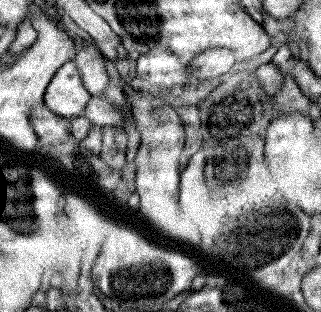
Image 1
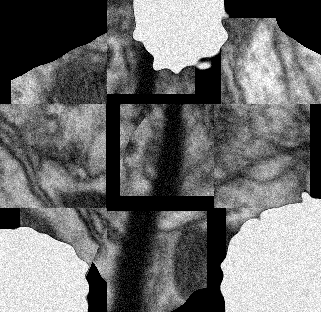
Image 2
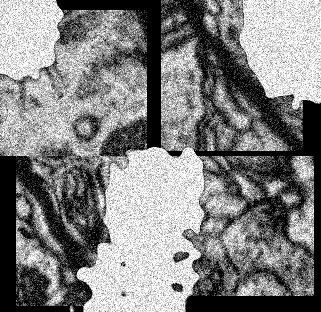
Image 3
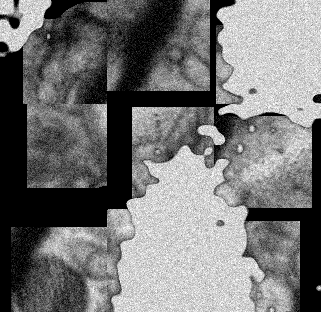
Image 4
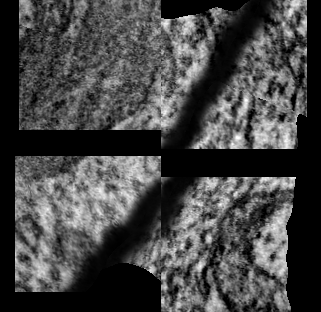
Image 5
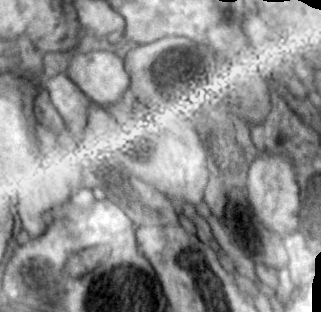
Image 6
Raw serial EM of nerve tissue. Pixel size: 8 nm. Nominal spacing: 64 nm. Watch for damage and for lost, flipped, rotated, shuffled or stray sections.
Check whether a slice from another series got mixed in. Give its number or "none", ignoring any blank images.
5

